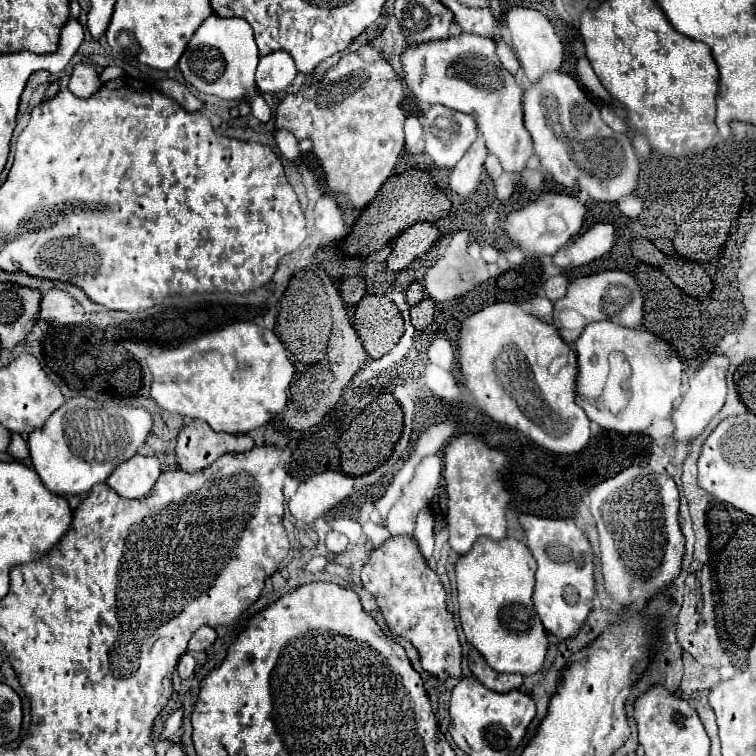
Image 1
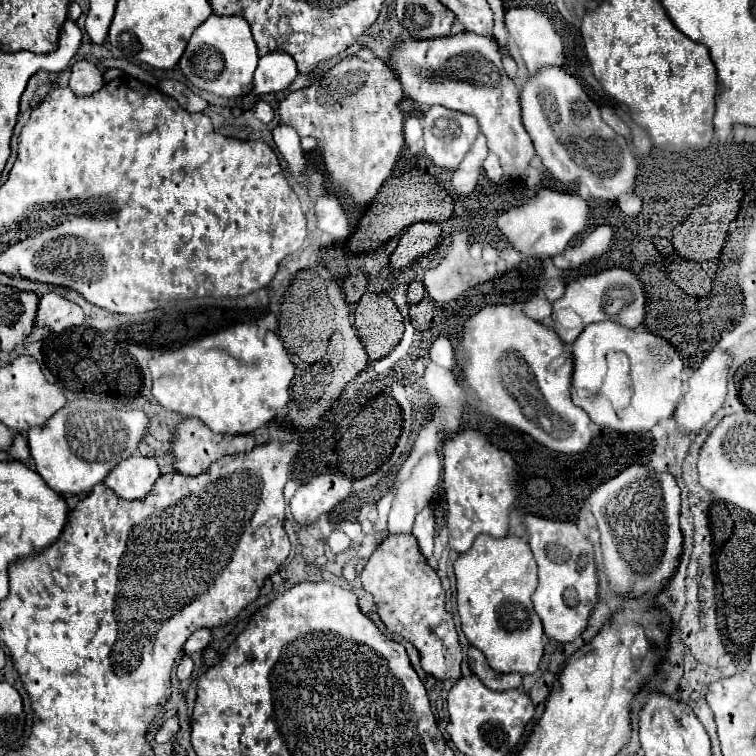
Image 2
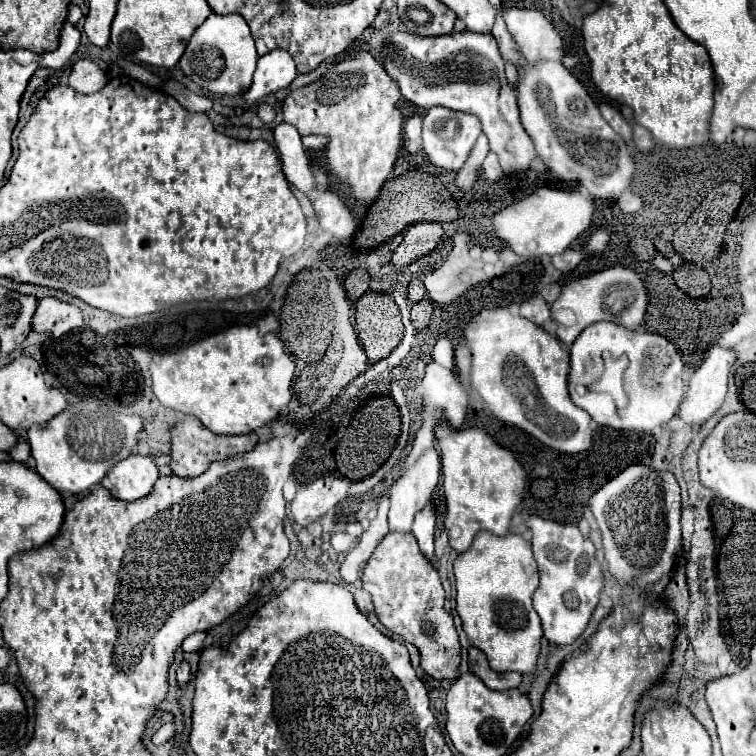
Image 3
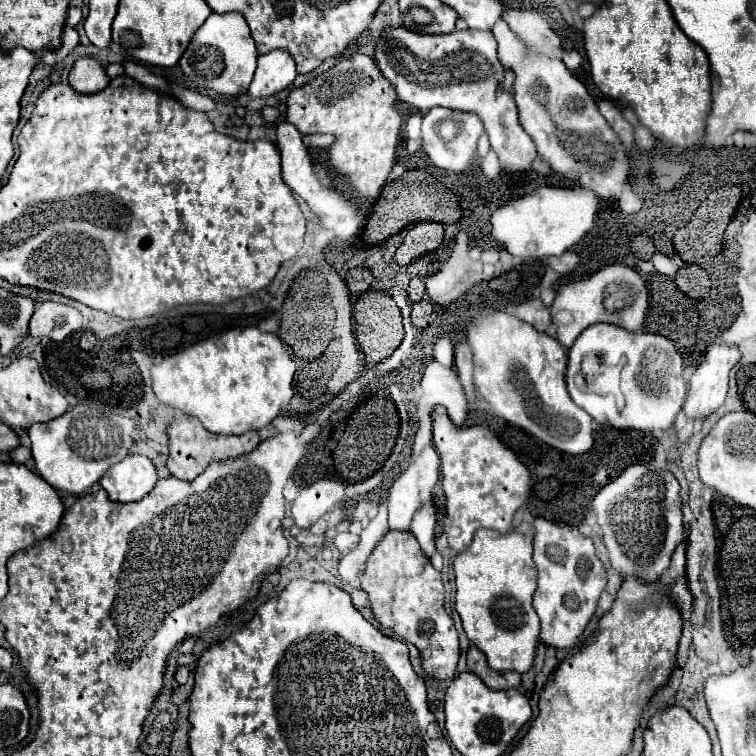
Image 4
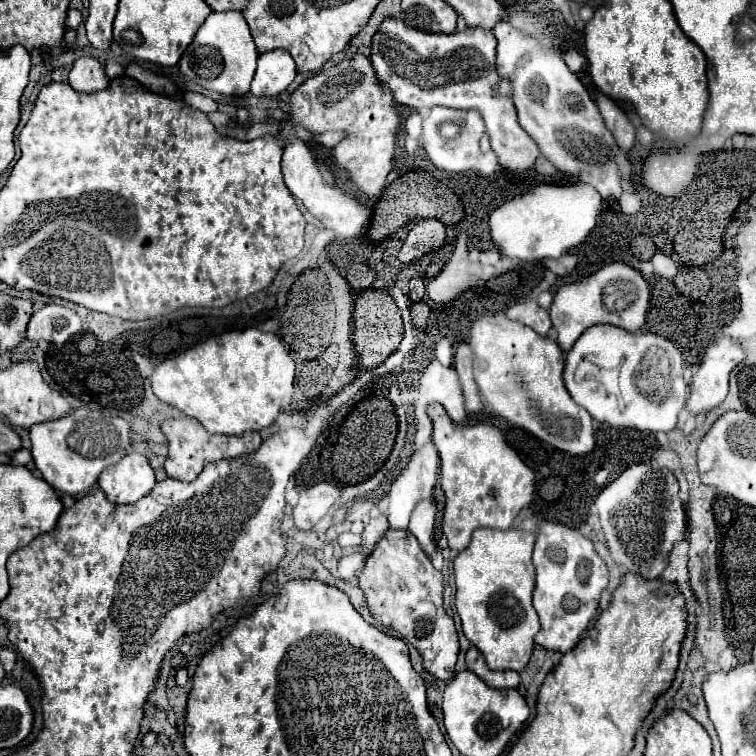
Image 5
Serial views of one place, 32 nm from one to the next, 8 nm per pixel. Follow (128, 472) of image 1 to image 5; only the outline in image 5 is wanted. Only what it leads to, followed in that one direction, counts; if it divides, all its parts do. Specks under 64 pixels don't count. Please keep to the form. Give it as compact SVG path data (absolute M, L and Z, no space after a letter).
M130 452L118 460L118 464L104 468L98 478L98 488L114 504L134 504L146 496L154 484L154 468L136 452Z

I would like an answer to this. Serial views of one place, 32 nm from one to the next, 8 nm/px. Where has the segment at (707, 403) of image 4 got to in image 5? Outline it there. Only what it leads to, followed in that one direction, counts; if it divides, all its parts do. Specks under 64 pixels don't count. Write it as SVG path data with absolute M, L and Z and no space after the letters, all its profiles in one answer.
M722 338L706 350L700 370L692 378L692 394L686 408L696 414L706 414L716 408L728 394L730 372L746 358L738 340Z

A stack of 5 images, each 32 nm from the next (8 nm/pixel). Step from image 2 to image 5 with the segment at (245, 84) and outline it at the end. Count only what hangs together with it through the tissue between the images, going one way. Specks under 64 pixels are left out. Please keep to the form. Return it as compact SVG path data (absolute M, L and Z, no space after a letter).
M230 10L230 12L212 12L204 20L192 44L184 50L178 68L184 76L200 84L202 88L216 90L220 94L242 96L250 90L250 82L256 70L256 60L258 60L258 50L254 46L246 20L242 18L240 12Z

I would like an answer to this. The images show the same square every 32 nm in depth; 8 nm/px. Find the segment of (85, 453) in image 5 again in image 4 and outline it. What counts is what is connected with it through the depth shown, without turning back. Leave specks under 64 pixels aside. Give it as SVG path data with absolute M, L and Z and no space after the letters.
M78 404L60 418L28 428L32 440L32 456L40 476L52 488L74 496L88 492L112 464L130 454L134 446L134 432L134 420L118 414L94 416L94 410L88 404Z

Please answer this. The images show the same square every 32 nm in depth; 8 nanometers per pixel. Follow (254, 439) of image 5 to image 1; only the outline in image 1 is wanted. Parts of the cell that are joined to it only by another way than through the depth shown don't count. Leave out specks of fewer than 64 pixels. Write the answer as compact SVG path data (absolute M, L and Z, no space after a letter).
M186 420L176 438L176 464L180 470L194 474L208 468L222 454L252 450L252 436L232 436L210 430L202 420Z

